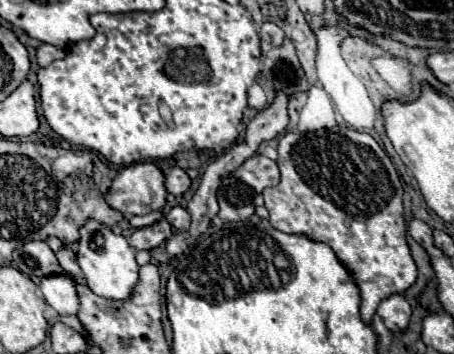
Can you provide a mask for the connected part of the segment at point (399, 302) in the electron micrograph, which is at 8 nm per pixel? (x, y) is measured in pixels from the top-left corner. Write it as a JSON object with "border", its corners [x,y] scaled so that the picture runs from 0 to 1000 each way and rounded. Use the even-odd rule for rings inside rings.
{"border":[[[861,833],[852,839],[830,884],[844,895],[848,918],[866,935],[866,941],[883,941],[896,929],[901,901],[905,901],[905,862],[896,856],[896,845],[888,833]]]}

